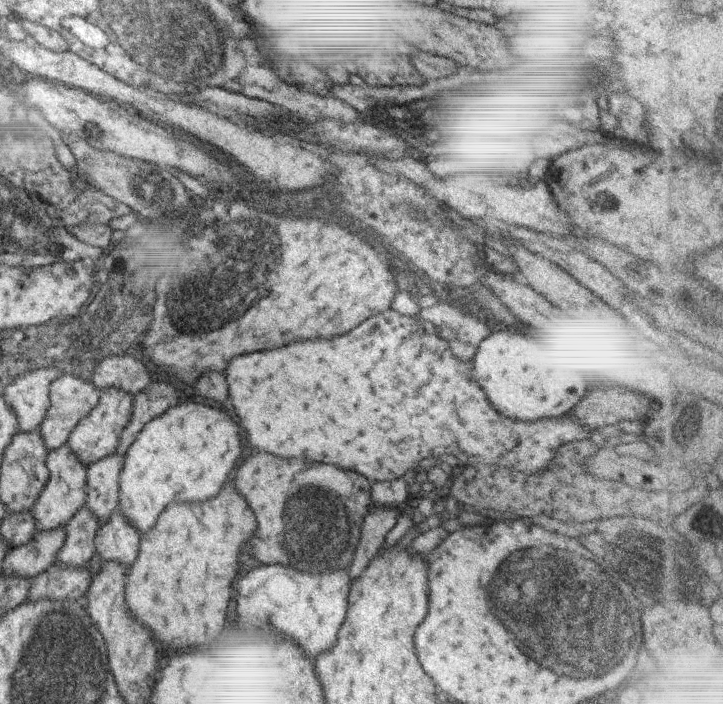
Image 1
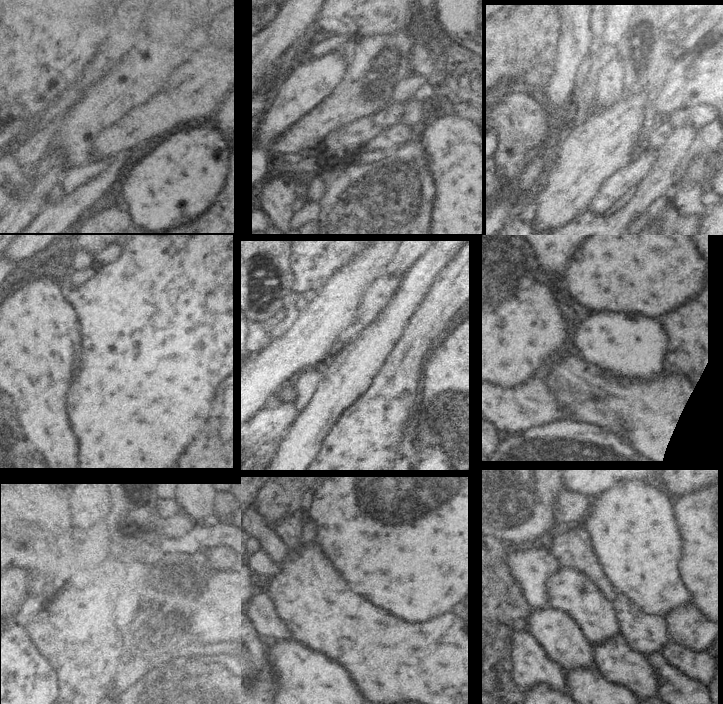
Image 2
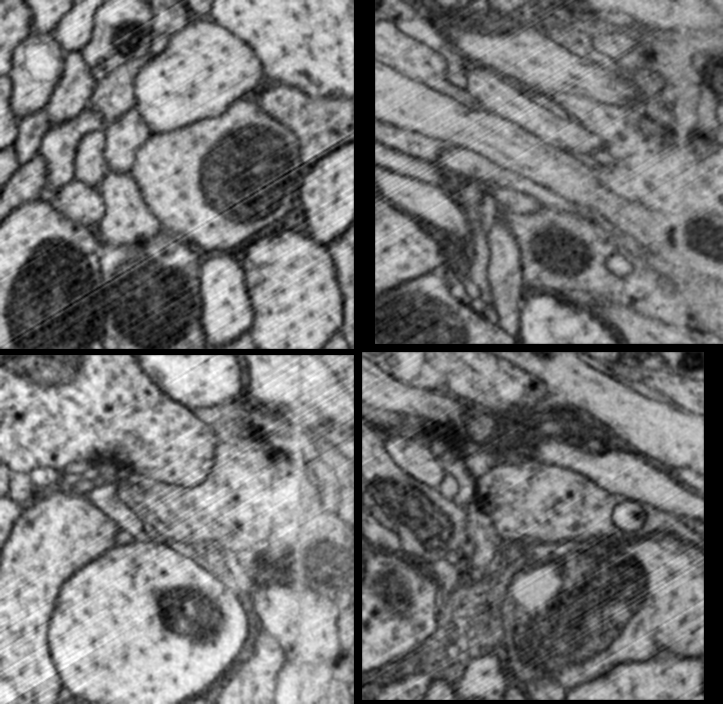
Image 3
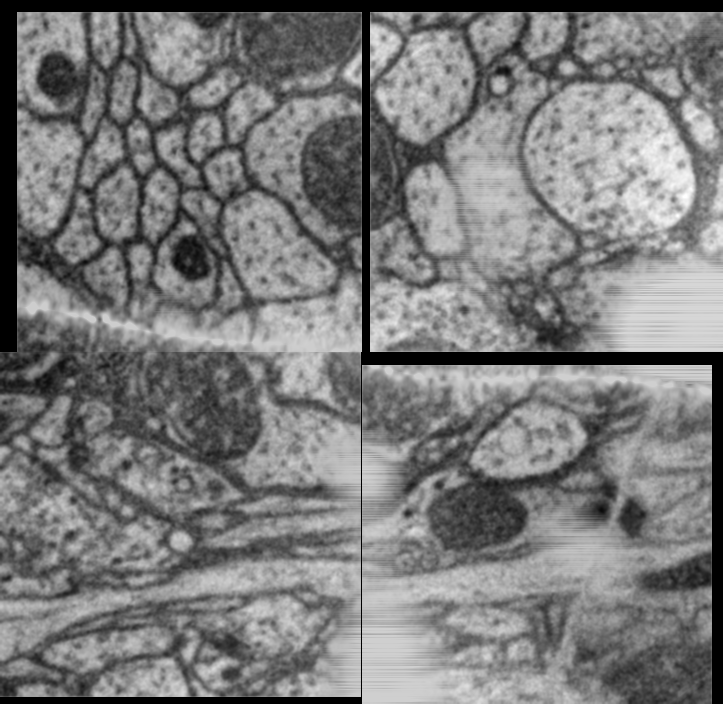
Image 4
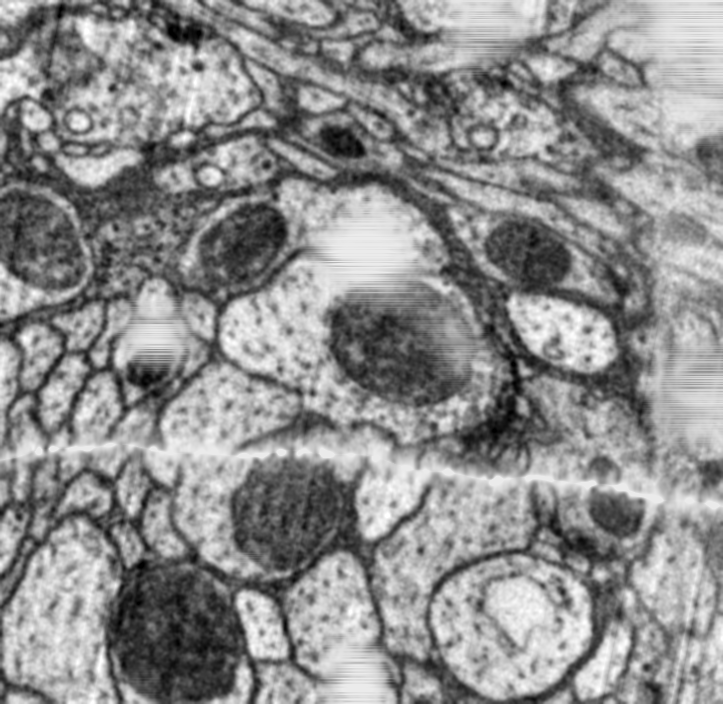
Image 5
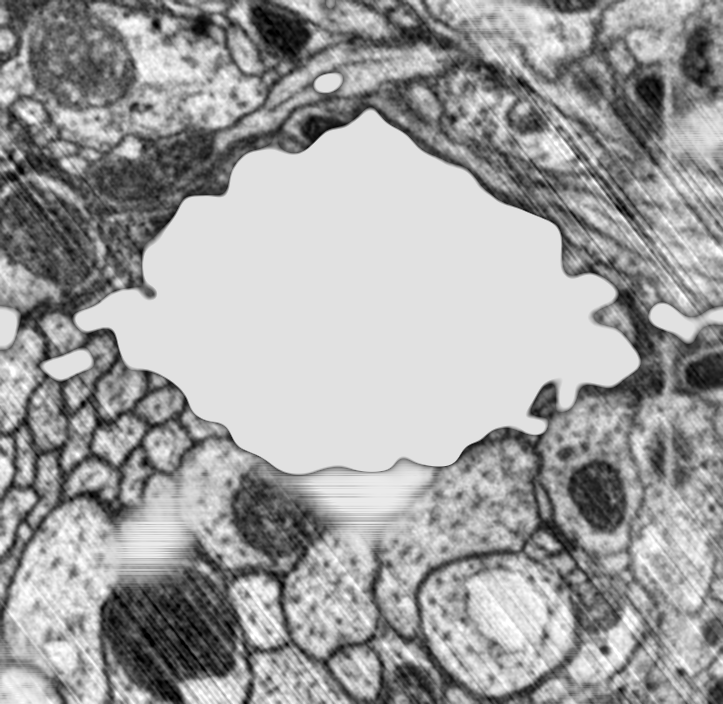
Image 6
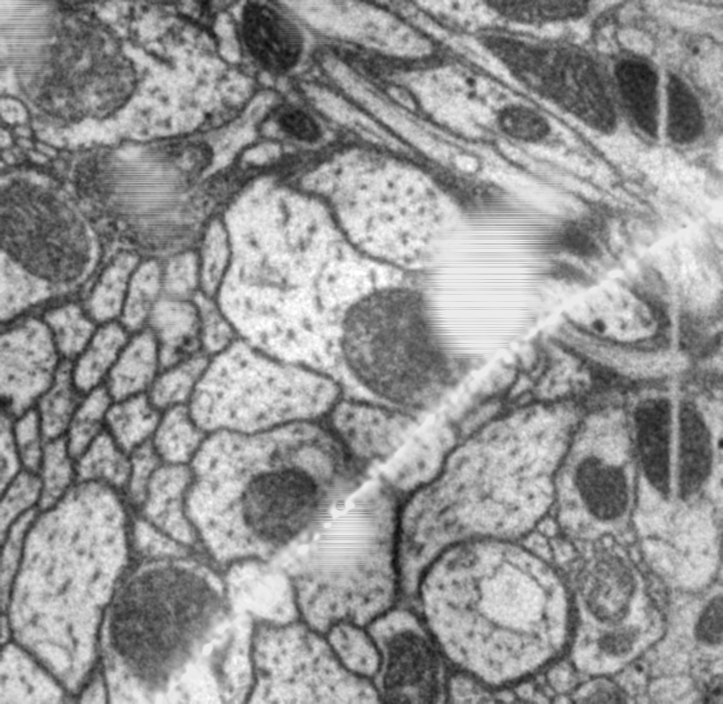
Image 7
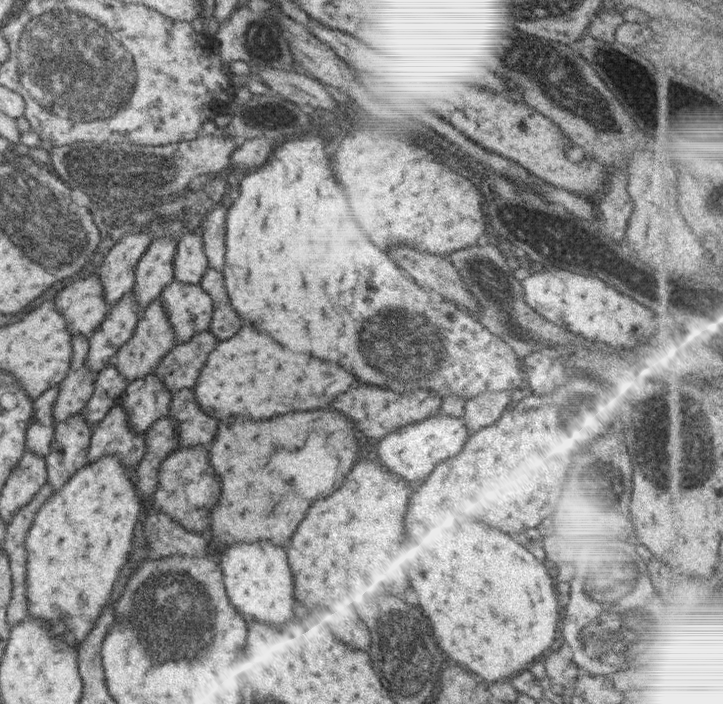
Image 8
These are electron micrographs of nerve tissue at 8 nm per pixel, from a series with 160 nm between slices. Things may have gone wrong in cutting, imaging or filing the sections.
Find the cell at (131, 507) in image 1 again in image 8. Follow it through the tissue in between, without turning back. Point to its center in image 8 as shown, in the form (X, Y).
(248, 375)

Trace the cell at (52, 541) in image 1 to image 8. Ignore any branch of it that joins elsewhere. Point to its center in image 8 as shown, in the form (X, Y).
(147, 399)

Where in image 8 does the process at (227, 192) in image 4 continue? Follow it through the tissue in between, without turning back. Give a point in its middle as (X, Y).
(195, 427)

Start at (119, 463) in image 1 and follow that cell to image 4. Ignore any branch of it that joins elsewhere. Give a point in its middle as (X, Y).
(201, 206)

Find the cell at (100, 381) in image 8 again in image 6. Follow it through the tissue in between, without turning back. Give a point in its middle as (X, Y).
(81, 424)

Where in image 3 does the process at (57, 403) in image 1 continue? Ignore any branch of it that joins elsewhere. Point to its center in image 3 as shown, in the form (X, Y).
(73, 32)

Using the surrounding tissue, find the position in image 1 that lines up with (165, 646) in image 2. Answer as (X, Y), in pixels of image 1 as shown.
(621, 575)

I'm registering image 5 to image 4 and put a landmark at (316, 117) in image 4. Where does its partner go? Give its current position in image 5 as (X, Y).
(220, 560)

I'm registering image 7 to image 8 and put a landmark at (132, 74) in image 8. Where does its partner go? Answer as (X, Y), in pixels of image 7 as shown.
(132, 75)

